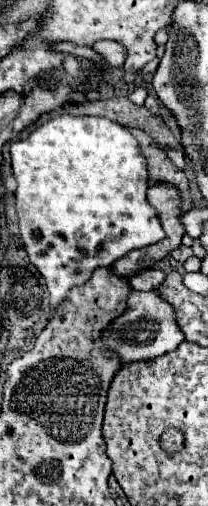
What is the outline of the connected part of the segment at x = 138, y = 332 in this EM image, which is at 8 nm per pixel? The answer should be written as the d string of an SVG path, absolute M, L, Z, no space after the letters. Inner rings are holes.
M132 290L128 296L128 306L122 316L112 320L108 328L102 332L102 342L108 350L116 352L122 364L130 364L136 360L148 360L162 356L164 352L172 352L172 348L184 342L184 334L180 332L172 306L164 302L156 292L136 292Z

